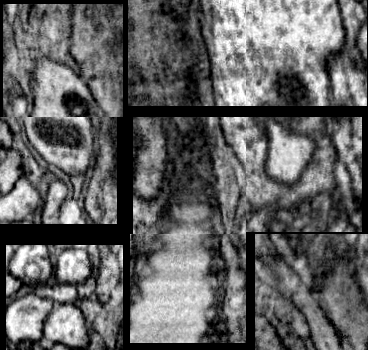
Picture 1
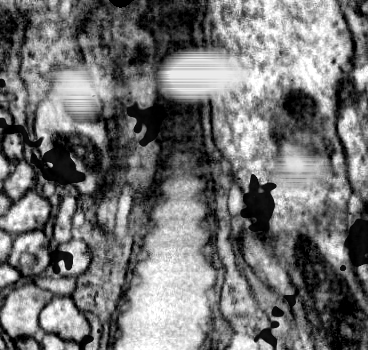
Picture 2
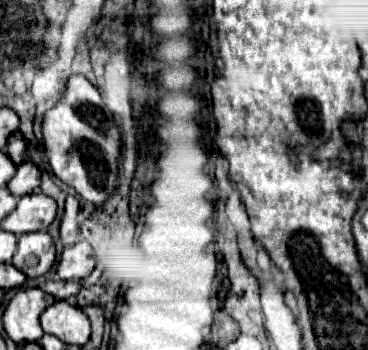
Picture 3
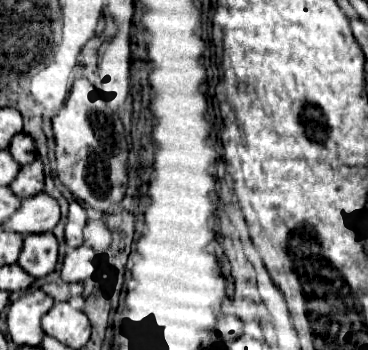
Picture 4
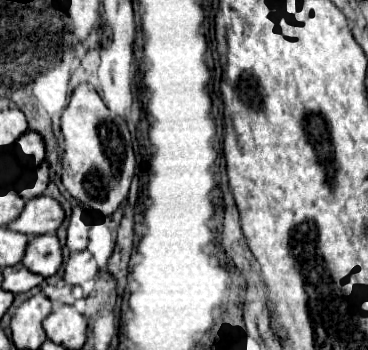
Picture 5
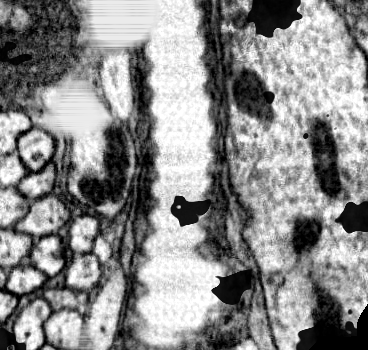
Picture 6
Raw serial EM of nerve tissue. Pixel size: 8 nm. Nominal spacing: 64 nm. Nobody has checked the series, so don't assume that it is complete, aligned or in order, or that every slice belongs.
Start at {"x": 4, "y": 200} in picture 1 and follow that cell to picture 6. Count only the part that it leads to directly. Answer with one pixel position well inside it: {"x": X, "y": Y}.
{"x": 47, "y": 215}

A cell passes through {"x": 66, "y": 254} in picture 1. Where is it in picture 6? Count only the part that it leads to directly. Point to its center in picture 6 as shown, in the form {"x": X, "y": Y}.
{"x": 85, "y": 271}

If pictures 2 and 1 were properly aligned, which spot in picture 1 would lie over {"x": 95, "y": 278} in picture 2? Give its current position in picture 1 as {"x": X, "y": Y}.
{"x": 101, "y": 289}

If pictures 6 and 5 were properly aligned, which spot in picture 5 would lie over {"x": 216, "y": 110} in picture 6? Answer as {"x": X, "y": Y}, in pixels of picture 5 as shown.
{"x": 216, "y": 110}

